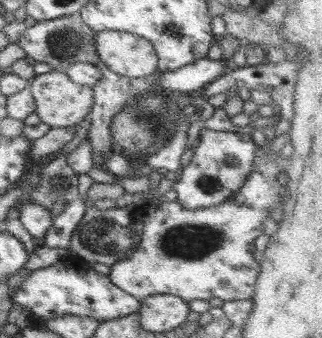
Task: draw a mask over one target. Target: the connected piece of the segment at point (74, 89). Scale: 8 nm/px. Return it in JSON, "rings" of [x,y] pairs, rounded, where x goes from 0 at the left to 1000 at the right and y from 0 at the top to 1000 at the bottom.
{"rings":[[[161,204],[146,216],[112,219],[90,263],[109,293],[109,331],[124,358],[158,379],[242,370],[273,346],[289,314],[289,263],[230,246],[193,207]]]}

